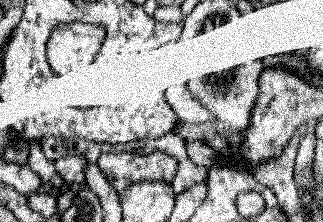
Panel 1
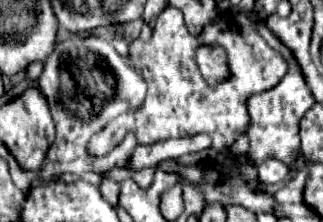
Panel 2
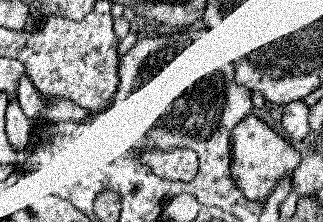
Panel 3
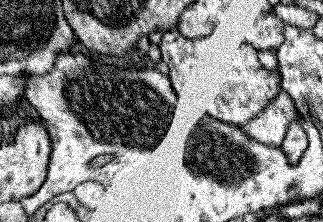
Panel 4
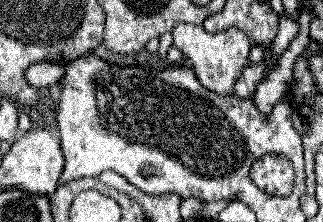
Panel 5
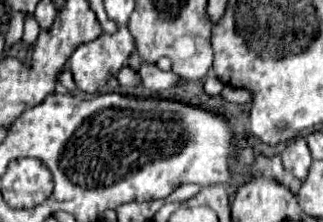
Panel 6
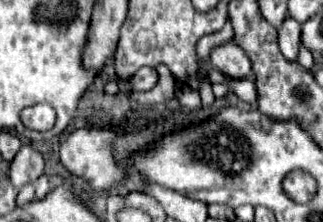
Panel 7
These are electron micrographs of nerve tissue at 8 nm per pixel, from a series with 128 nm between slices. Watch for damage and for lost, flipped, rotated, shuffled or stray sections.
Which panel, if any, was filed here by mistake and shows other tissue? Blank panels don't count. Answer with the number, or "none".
none

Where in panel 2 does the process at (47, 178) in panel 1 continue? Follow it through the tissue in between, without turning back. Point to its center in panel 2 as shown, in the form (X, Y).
(274, 116)

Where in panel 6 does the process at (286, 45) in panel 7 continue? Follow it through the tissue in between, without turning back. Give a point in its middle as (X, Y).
(45, 15)

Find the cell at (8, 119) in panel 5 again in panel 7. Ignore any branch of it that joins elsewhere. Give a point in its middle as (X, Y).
(27, 166)

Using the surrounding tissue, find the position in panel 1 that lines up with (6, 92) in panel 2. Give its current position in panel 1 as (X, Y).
(292, 87)

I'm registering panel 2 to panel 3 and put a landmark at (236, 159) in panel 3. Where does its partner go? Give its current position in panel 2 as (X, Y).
(42, 152)

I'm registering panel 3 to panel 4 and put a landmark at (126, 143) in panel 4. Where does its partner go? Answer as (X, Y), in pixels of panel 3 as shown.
(169, 152)

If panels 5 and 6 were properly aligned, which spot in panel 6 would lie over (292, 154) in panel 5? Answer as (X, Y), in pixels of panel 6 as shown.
(12, 158)

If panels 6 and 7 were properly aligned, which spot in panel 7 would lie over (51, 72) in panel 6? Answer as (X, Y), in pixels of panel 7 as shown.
(276, 71)

